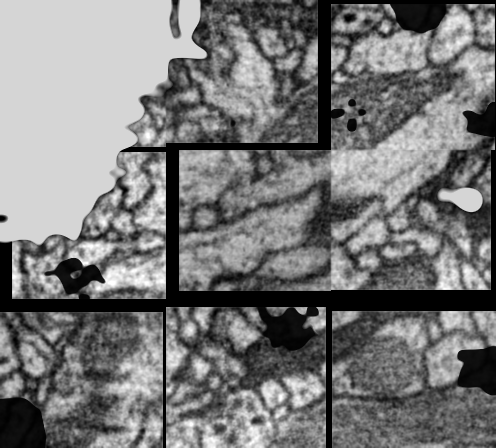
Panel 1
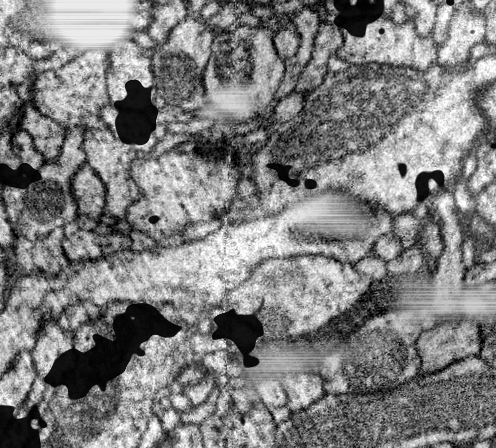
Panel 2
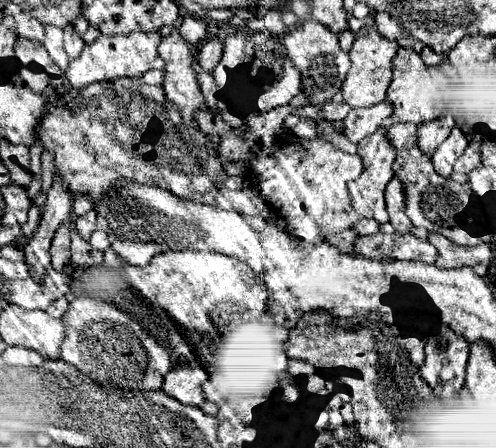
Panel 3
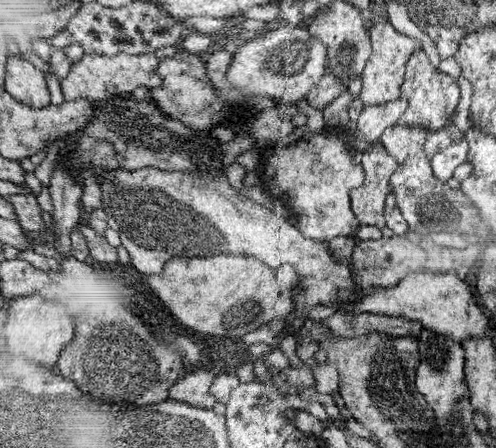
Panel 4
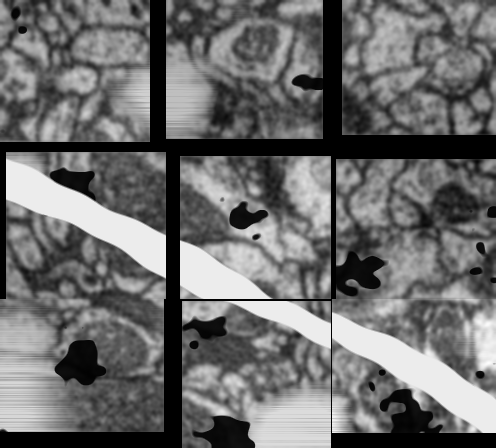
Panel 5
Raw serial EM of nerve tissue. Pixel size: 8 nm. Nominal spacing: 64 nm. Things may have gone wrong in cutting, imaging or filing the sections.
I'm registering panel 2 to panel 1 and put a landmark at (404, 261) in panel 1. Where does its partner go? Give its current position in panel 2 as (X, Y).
(406, 278)

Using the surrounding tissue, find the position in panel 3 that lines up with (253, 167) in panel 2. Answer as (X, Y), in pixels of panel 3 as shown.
(235, 165)

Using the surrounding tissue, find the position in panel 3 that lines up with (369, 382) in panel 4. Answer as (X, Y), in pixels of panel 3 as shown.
(375, 382)

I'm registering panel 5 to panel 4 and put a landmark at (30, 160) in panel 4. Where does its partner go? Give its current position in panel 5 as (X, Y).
(23, 114)

